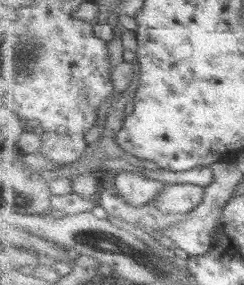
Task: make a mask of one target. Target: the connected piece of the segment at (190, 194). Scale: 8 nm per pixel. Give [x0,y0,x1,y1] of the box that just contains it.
[154,184,207,214]

